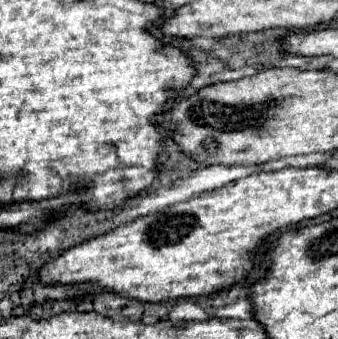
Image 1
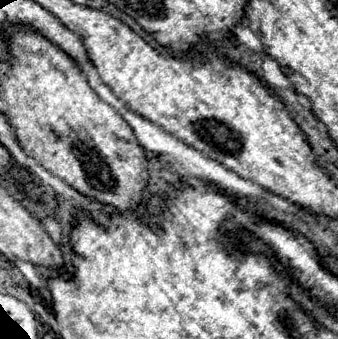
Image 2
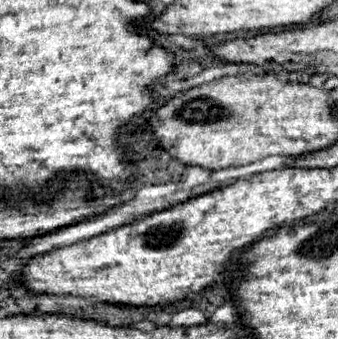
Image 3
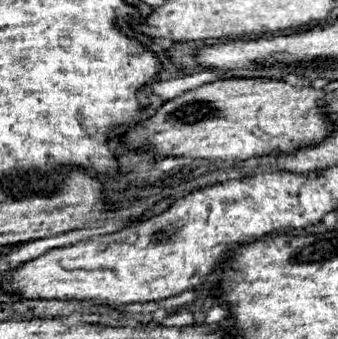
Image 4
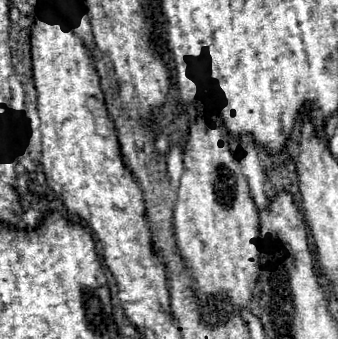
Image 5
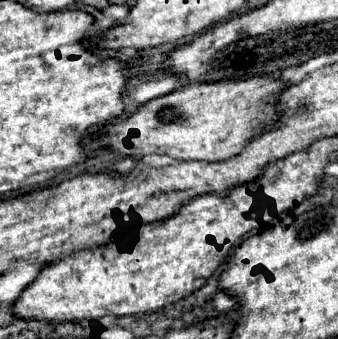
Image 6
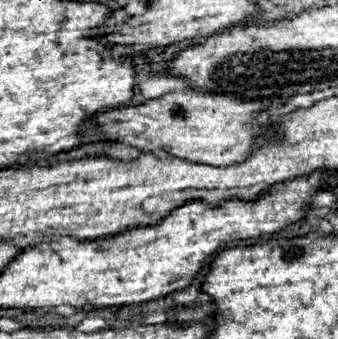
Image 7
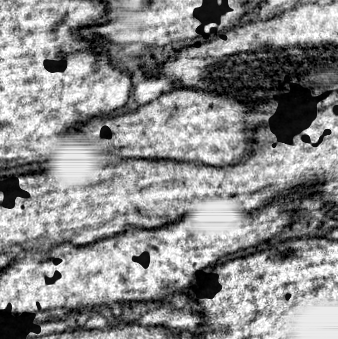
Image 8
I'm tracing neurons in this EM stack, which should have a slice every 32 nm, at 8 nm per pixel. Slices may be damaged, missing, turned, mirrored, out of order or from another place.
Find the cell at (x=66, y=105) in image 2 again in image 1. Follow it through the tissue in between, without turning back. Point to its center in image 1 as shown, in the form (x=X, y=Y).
(x=280, y=113)

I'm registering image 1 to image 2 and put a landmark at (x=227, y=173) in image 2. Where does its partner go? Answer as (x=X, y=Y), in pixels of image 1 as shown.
(x=134, y=216)

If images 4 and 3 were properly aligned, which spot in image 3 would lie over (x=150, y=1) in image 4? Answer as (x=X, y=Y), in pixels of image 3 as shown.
(x=157, y=0)

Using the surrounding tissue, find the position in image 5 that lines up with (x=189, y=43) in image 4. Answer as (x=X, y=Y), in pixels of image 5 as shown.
(x=298, y=192)

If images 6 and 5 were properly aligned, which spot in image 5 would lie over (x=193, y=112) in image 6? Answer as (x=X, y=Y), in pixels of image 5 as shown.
(x=227, y=207)

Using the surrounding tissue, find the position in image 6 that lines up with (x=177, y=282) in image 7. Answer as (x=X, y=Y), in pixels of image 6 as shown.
(x=189, y=285)

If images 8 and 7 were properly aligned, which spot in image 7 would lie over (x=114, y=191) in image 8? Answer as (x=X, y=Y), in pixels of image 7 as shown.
(x=119, y=189)

